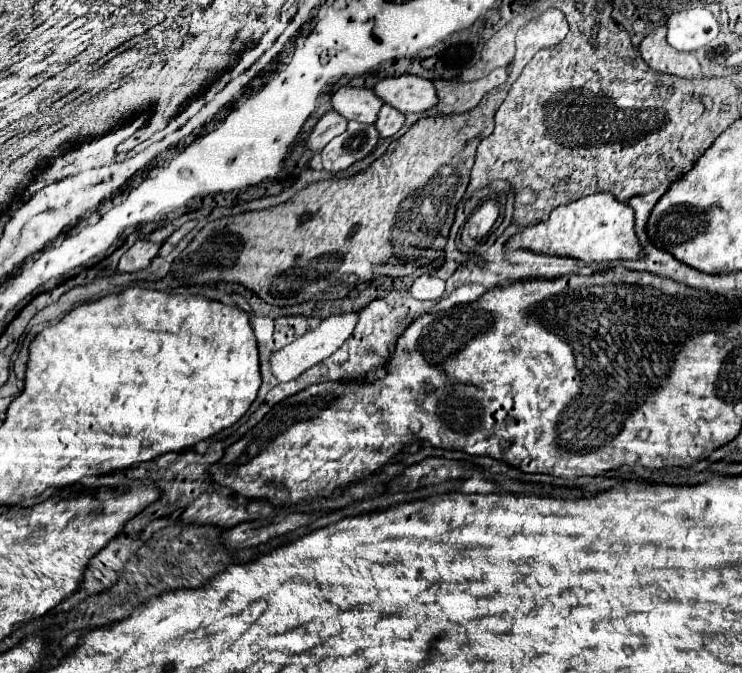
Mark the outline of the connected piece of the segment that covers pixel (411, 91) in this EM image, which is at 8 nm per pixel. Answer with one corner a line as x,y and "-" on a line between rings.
402,75
380,81
374,93
402,113
424,113
438,103
434,83
418,75

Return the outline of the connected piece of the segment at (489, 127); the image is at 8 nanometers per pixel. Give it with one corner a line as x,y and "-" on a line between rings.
548,9
546,13
542,13
540,17
532,19
528,25
524,25
518,35
516,35
516,57
518,57
518,63
516,63
516,75
508,77
508,81
498,87
498,89
492,89
484,99
482,103
468,111
468,113
462,113
462,115
438,115
438,117
424,117
420,119
418,123
414,123
398,141
390,143
388,151
376,159
366,171
358,173
358,175
352,175
348,179
334,179
334,187
332,187
332,179
330,181
318,181
318,183
312,183
308,185
306,189
302,189
300,193
296,193
290,201
282,203
282,205
276,205
276,207
270,207
270,209
264,209
264,211
250,211
250,213
240,213
240,215
232,215
232,217
222,217
218,221
212,221
208,225
204,225
198,235
190,241
190,245
176,257
176,261
172,263
172,269
168,273
168,277
164,277
162,281
156,281
152,287
154,289
172,289
172,287
180,287
180,285
204,285
204,283
212,283
212,281
226,281
226,283
240,283
244,285
246,289
250,289
254,295
258,295
264,303
270,303
270,305
276,305
276,307
290,307
290,305
298,305
298,303
304,303
304,301
322,301
322,299
340,299
340,297
346,297
346,293
350,289
354,289
358,283
366,283
366,281
374,281
374,279
380,279
380,277
406,277
406,275
412,275
418,267
422,265
428,265
430,261
438,259
442,253
444,253
444,247
446,247
446,241
448,241
448,233
450,233
450,227
452,227
452,221
454,221
454,213
456,213
456,205
458,201
464,197
466,193
466,187
468,187
468,181
470,181
470,171
472,171
472,165
474,165
474,157
476,157
476,147
478,143
488,137
492,131
494,131
494,113
496,109
500,107
500,103
504,101
506,93
508,93
508,87
516,81
516,77
520,75
520,71
524,69
524,65
544,47
552,47
552,45
558,45
568,33
568,23
566,23
566,17
558,11
558,9

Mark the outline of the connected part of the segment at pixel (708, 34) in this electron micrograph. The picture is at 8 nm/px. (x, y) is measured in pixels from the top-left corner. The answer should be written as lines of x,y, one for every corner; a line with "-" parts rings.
684,9
666,17
668,43
678,51
696,51
718,35
718,23
708,9

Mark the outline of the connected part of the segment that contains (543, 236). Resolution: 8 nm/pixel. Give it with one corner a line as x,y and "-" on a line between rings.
596,193
574,203
556,207
546,221
526,227
506,241
508,249
526,249
542,255
572,257
586,265
614,261
614,259
638,259
640,245
634,233
634,211
616,201
610,193

